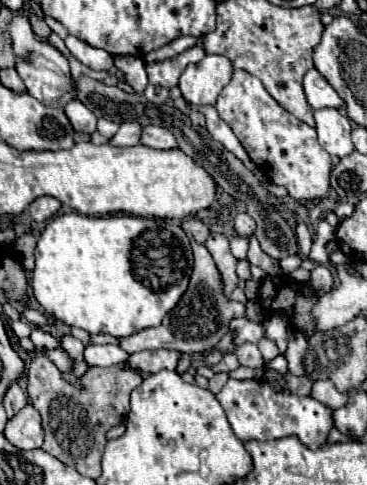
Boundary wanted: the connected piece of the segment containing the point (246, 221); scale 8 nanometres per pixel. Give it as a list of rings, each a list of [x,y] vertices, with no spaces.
[[[237,214],[235,216],[235,232],[237,232],[237,236],[251,236],[253,232],[255,232],[255,222],[253,222],[253,218],[249,216],[249,214]]]

